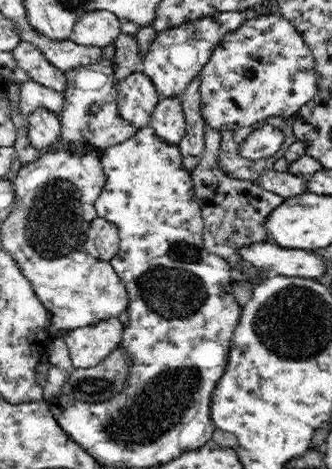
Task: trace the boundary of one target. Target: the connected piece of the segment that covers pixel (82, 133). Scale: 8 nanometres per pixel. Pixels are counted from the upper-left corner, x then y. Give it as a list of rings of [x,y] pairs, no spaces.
[[[115,44],[101,47],[101,57],[89,65],[78,65],[65,72],[62,108],[58,112],[61,134],[58,140],[71,144],[86,144],[98,150],[121,144],[138,130],[131,121],[120,115],[117,80],[115,79]]]

